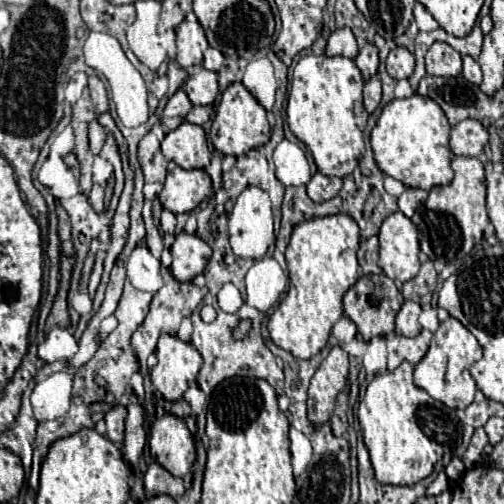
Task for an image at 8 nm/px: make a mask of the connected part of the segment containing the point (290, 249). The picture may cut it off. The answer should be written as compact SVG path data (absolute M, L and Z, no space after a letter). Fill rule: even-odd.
M349 214L315 216L293 228L285 252L289 290L267 324L271 340L279 348L307 360L327 344L333 324L343 316L343 294L359 278L357 250L359 226Z

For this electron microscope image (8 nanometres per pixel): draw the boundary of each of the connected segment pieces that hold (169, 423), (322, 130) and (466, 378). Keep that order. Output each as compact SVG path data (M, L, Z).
M171 414L155 420L151 426L149 450L151 458L177 478L183 478L195 462L193 436L181 418Z
M301 56L293 70L291 92L287 98L287 124L311 150L319 172L325 176L345 178L355 170L363 156L363 130L369 116L363 108L363 82L357 64L343 56Z
M447 318L433 334L433 342L427 354L423 356L423 360L415 364L413 384L425 390L433 400L443 402L449 408L467 408L473 402L477 392L475 380L469 374L469 368L481 356L483 356L483 350L479 342L475 342L475 336L457 318Z

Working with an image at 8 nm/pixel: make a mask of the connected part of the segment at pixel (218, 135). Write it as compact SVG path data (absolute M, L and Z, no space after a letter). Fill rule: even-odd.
M231 84L223 96L221 96L221 104L217 108L215 120L211 124L211 132L209 138L215 146L217 152L221 154L231 154L231 156L241 156L247 154L249 150L263 146L269 140L269 122L267 122L267 112L263 110L263 106L259 106L259 102L255 102L255 98L251 96L251 92L243 86L243 84Z

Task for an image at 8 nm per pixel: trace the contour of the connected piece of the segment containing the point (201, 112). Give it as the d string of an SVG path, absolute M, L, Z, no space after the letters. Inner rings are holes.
M193 106L185 120L191 124L197 124L197 126L203 126L209 118L211 118L211 106Z

